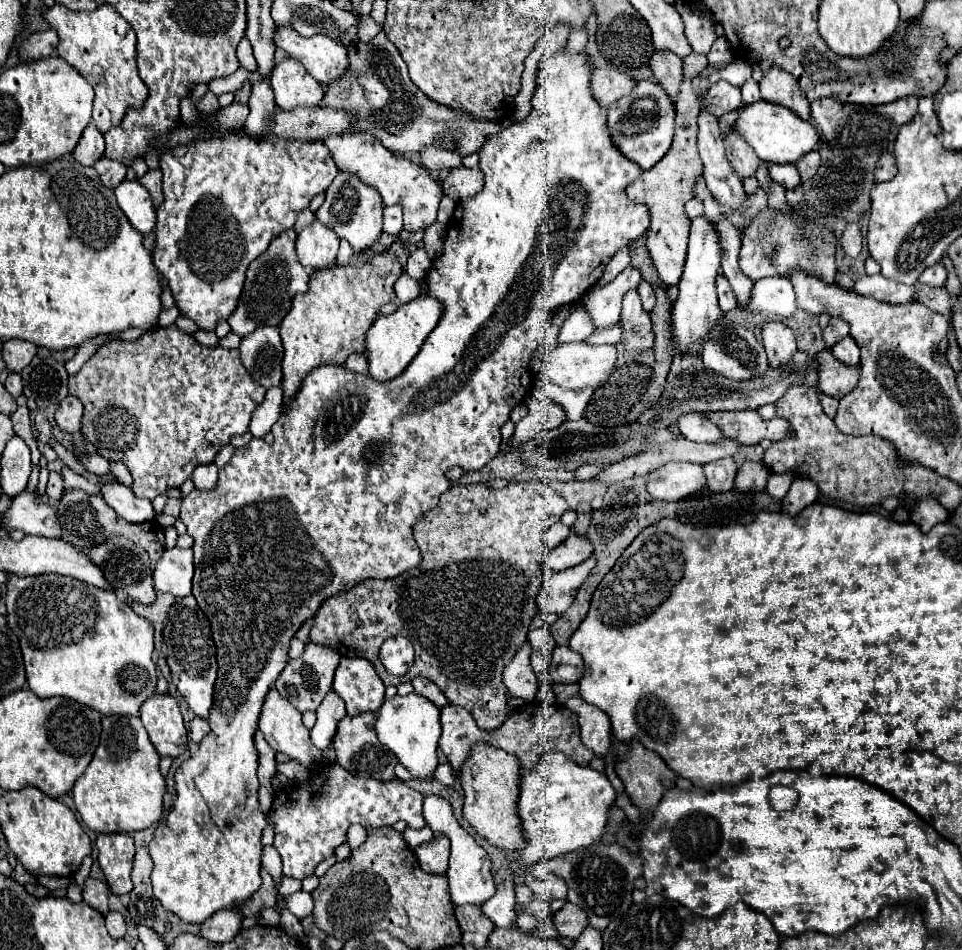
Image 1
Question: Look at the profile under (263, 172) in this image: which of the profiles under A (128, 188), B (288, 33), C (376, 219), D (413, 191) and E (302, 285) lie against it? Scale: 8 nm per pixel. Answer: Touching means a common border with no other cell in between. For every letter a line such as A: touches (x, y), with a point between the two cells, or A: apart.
A: touches (155, 220)
B: apart
C: touches (331, 182)
D: touches (329, 155)
E: touches (248, 267)

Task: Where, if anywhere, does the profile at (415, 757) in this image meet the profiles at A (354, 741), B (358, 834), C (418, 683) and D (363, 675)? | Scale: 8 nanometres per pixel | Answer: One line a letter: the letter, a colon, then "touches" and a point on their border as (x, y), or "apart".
A: touches (379, 740)
B: apart
C: touches (427, 699)
D: touches (379, 705)

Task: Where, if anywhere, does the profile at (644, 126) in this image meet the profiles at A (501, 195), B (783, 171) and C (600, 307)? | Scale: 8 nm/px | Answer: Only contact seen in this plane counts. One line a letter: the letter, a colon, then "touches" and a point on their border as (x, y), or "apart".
A: touches (616, 147)
B: apart
C: apart

